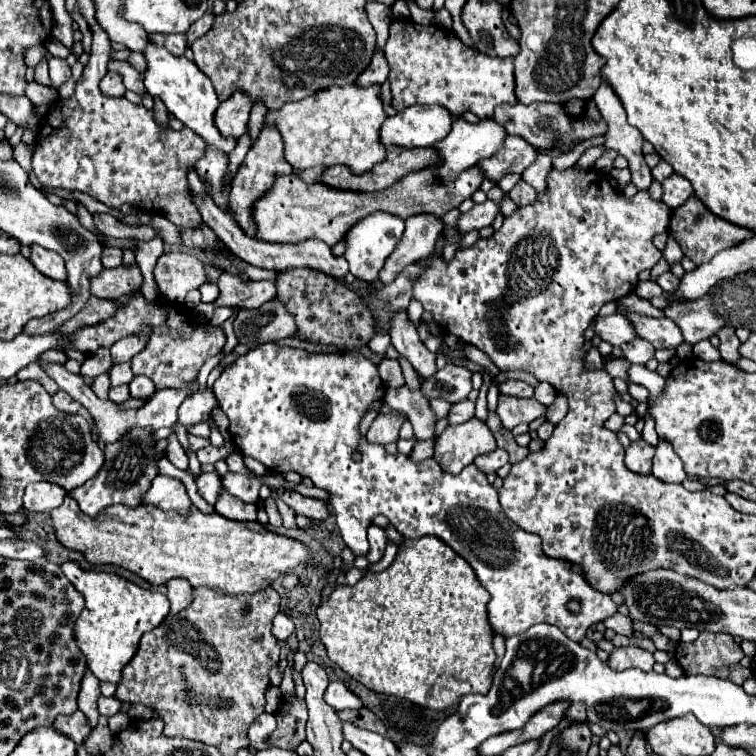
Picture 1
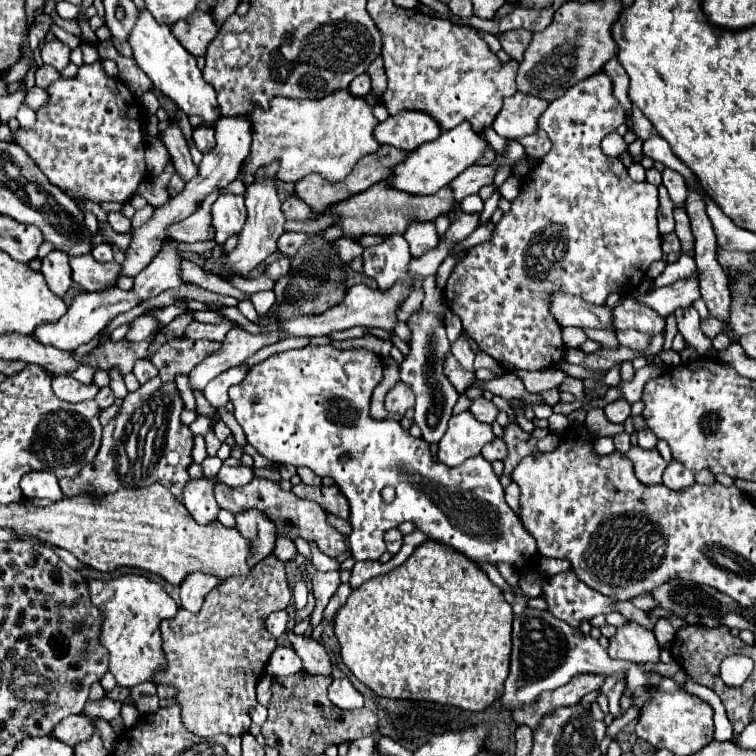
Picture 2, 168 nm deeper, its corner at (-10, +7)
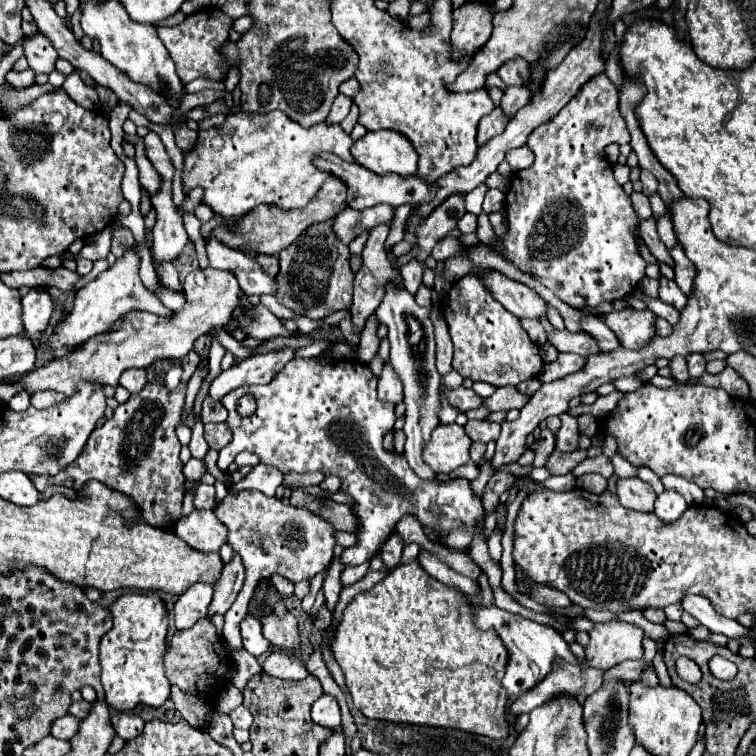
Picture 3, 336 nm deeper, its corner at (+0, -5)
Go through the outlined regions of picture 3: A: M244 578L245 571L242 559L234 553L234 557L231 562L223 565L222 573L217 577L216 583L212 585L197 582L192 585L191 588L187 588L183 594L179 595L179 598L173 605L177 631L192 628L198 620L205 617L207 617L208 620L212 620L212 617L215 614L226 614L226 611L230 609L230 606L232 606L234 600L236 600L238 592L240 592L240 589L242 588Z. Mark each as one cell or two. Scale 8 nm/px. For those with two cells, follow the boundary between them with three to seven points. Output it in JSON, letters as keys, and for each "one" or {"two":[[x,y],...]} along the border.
{"A":{"two":[[213,585],[212,599],[207,606],[207,616]]}}

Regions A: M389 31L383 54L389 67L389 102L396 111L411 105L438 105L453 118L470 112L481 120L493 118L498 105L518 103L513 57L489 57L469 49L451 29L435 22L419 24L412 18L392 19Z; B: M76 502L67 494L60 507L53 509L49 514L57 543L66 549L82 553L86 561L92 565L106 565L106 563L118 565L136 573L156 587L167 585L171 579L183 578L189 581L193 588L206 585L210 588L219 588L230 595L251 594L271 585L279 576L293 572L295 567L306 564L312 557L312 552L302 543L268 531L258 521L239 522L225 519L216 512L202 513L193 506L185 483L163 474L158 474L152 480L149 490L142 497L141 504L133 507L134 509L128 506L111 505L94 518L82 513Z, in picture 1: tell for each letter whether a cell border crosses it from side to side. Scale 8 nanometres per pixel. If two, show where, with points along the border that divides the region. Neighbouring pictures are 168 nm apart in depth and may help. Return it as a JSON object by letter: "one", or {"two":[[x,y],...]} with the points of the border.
{"A":"one","B":{"two":[[141,503],[152,502],[163,510],[176,510],[184,516],[187,515],[192,505]]}}

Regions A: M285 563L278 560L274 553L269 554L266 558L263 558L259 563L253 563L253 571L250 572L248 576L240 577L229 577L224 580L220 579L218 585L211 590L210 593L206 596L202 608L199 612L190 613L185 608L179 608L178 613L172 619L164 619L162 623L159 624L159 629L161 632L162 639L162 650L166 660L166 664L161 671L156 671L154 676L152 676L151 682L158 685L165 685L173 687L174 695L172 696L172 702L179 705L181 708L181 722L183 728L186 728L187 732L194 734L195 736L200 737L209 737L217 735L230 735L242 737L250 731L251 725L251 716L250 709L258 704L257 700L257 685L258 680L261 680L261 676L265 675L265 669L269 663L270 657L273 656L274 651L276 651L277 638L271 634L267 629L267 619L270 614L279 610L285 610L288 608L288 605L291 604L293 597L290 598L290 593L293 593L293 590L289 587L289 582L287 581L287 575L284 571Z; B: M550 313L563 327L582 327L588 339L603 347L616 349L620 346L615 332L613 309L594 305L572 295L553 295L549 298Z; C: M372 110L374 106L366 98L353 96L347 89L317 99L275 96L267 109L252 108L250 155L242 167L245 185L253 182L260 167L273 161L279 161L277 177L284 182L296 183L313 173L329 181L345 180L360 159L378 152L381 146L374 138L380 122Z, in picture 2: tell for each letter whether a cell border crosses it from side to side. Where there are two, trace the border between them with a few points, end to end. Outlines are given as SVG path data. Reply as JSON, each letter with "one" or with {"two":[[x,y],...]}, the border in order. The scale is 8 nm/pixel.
{"A":"one","B":{"two":[[582,327],[596,327],[614,332]]},"C":"one"}

